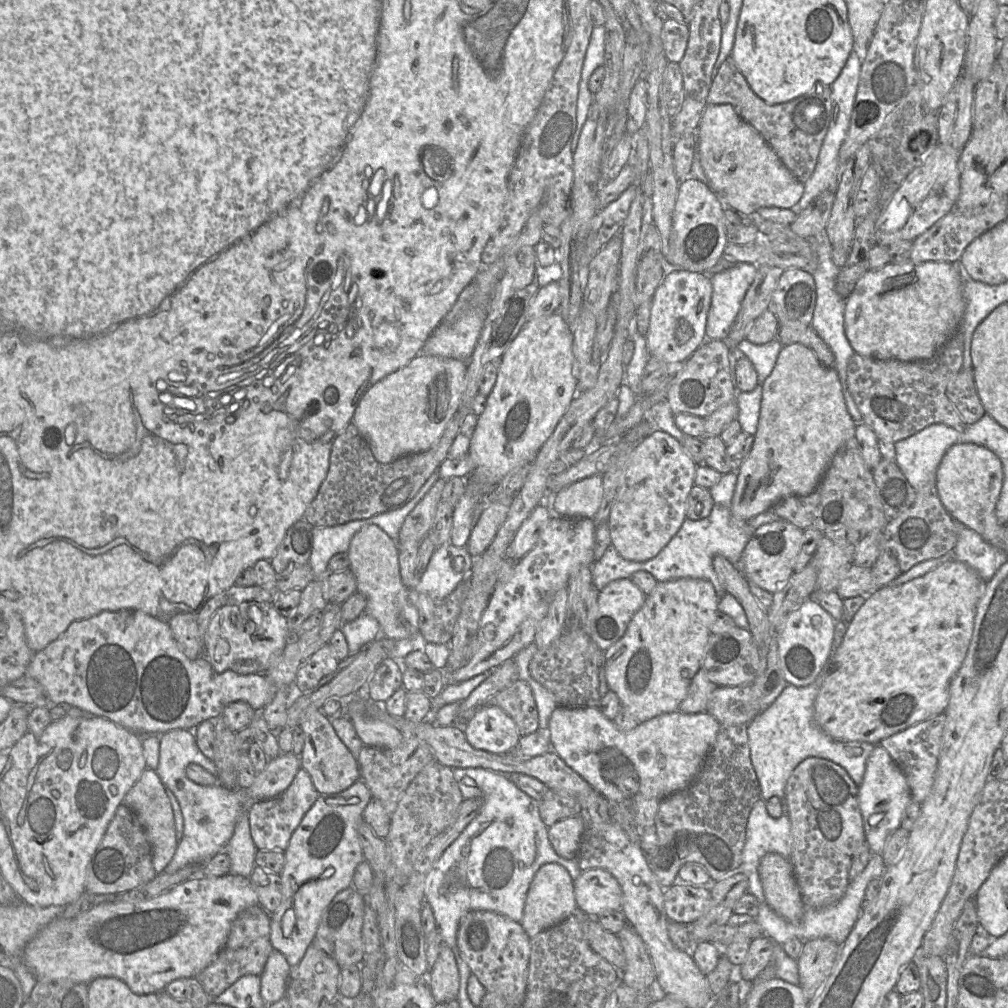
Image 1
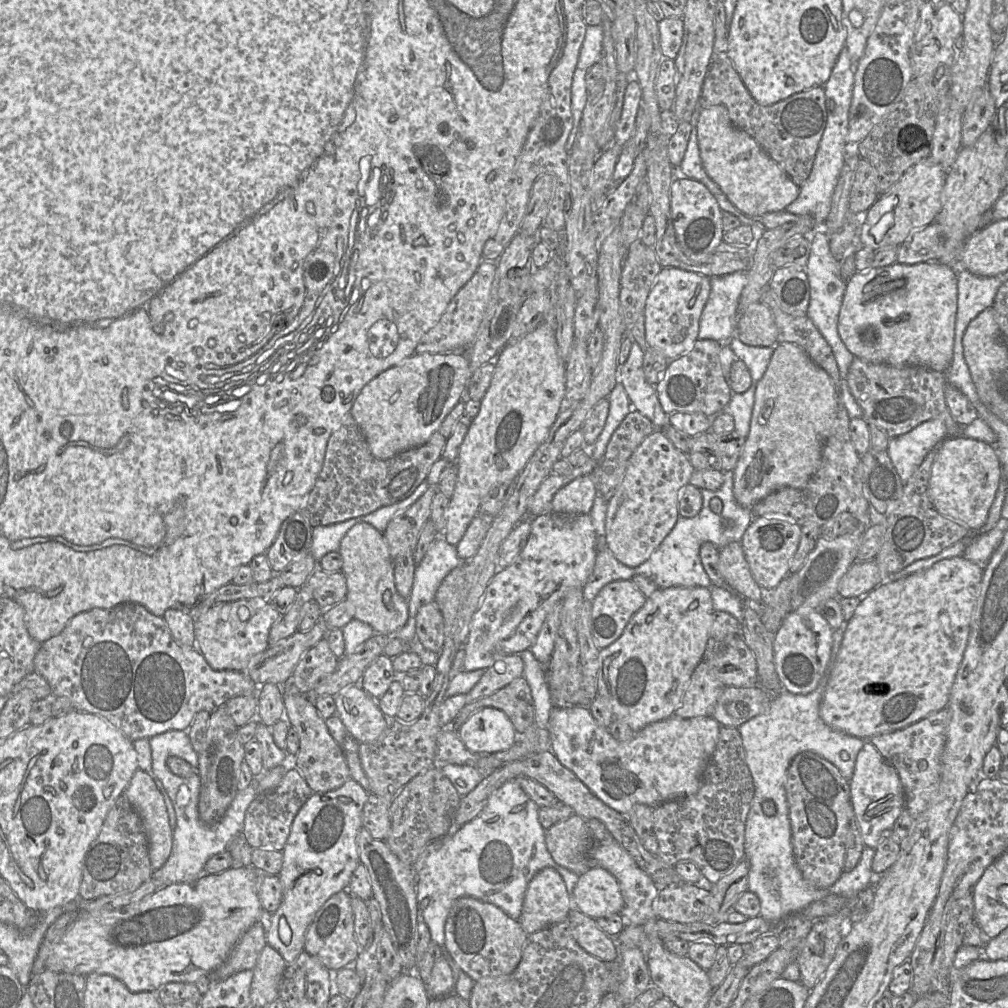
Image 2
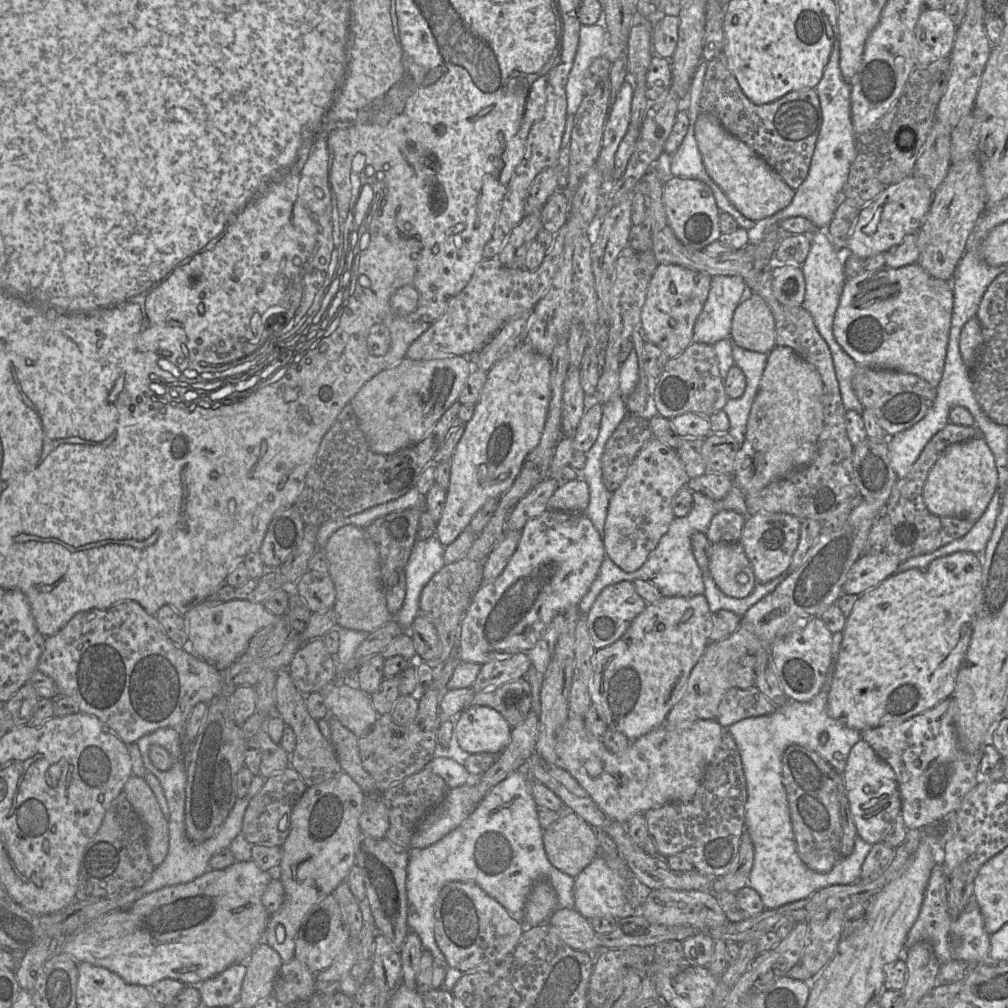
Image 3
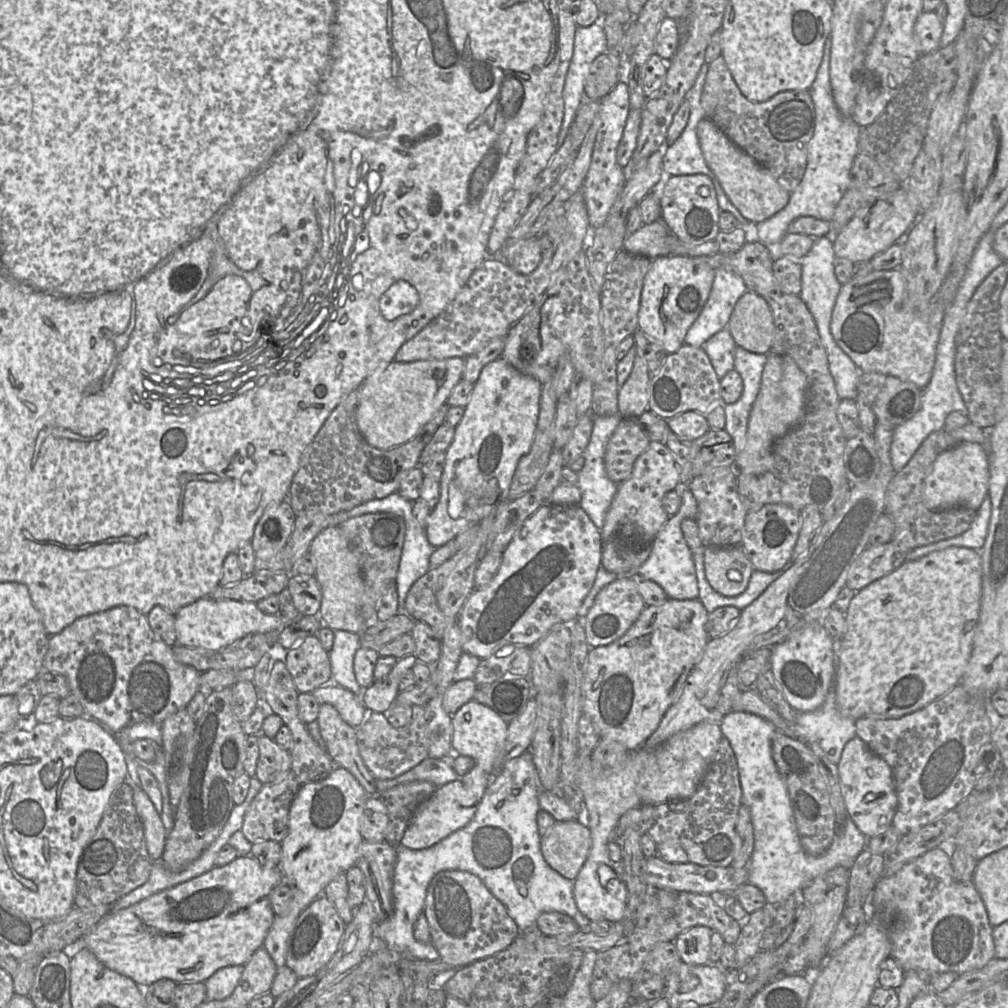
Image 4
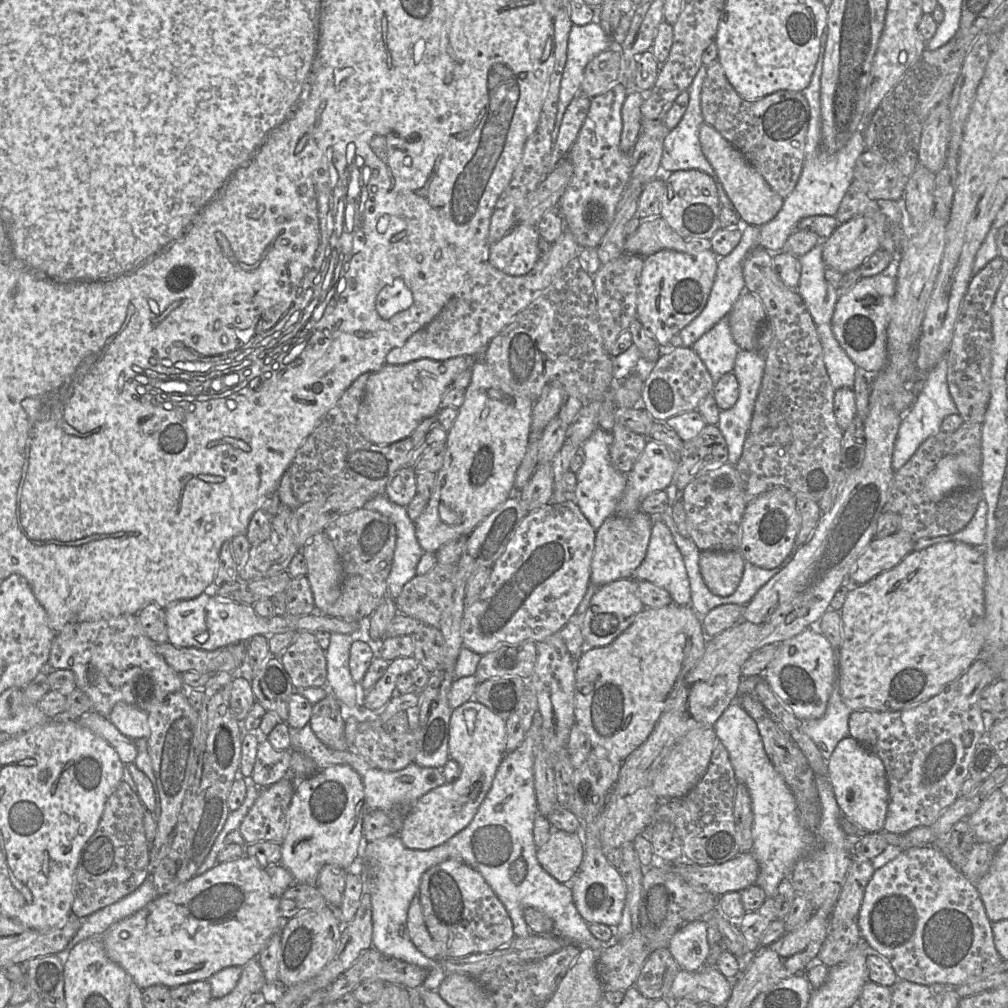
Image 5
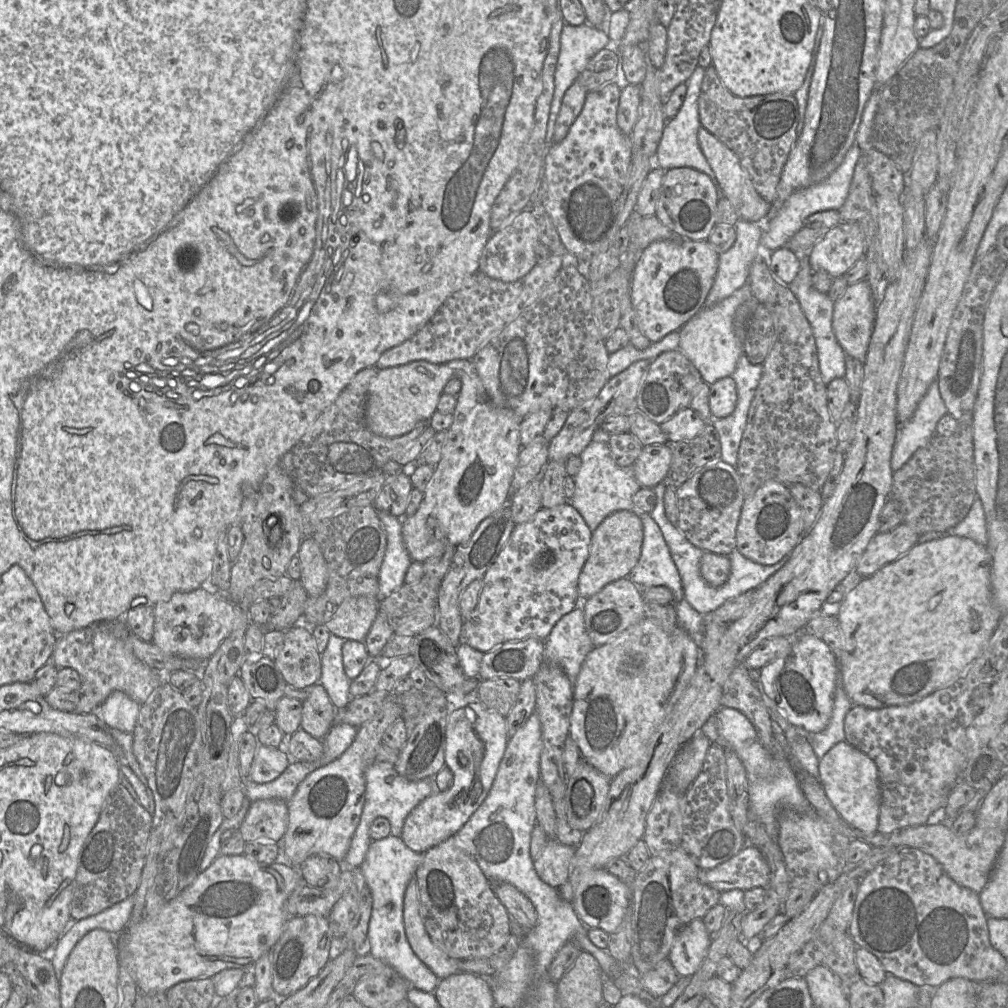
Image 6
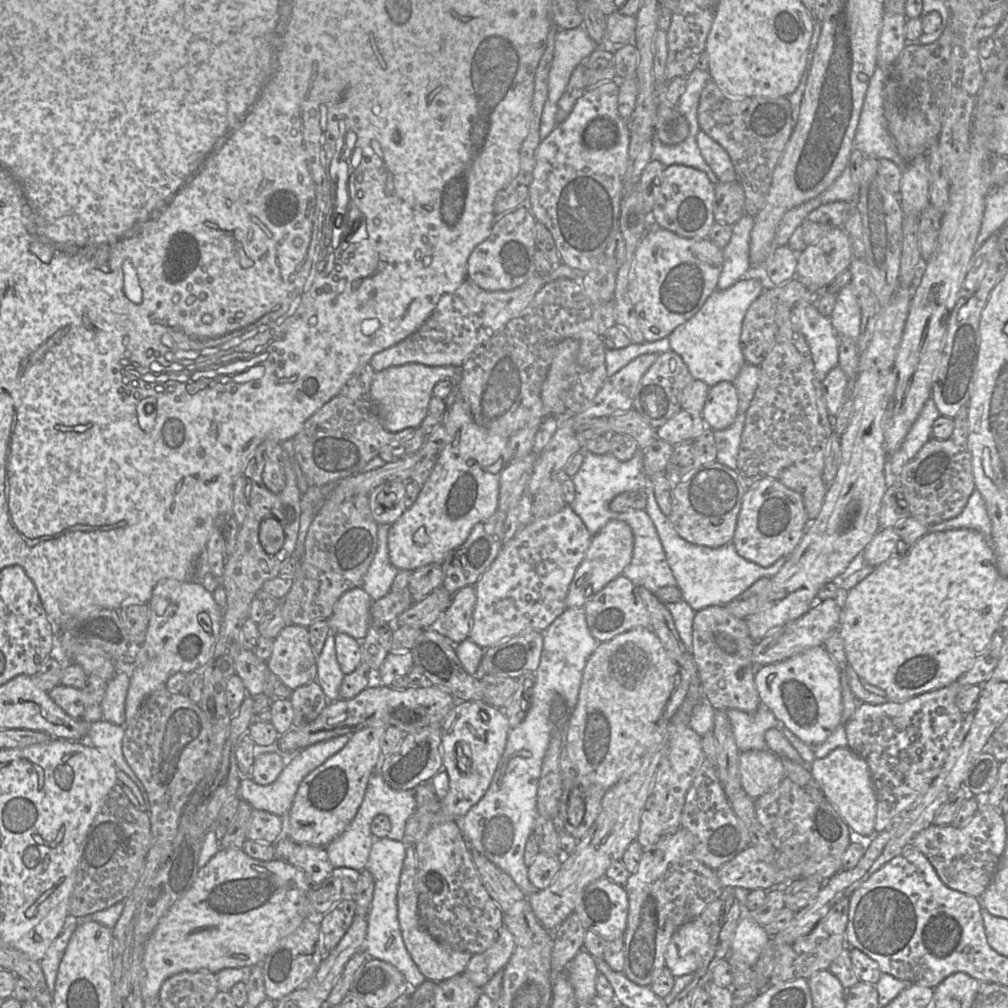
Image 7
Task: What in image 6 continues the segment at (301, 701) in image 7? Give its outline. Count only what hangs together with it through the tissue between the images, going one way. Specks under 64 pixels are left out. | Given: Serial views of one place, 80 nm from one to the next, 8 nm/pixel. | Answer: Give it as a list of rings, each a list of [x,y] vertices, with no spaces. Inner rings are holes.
[[[320,683],[303,688],[308,697],[303,701],[301,728],[316,739],[324,739],[334,725],[337,707]]]

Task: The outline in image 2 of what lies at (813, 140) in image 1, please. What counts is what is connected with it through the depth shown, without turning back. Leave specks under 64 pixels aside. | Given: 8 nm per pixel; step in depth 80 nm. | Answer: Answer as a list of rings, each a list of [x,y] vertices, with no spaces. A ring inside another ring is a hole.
[[[721,52],[709,66],[698,102],[701,109],[723,105],[732,125],[750,135],[796,185],[801,186],[808,178],[826,124],[823,86],[762,106],[752,98],[726,52]]]

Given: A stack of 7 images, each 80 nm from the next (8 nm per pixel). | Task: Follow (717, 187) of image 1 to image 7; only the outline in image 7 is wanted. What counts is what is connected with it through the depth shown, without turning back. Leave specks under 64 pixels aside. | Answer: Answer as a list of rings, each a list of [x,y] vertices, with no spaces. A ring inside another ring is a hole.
[[[701,129],[697,134],[697,145],[702,157],[713,170],[718,181],[732,182],[737,180],[737,174],[729,154]]]

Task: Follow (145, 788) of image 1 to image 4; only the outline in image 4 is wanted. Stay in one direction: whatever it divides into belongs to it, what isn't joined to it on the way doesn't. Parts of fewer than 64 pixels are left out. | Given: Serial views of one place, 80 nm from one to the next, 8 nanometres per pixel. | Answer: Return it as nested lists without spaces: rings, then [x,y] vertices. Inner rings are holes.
[[[132,786],[133,800],[144,827],[146,848],[150,859],[160,860],[164,851],[167,831],[154,804],[141,786]]]

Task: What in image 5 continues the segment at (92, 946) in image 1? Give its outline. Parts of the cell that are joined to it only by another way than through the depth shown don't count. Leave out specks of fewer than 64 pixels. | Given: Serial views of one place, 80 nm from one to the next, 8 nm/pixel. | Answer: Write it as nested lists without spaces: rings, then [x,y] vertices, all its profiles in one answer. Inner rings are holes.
[[[242,855],[241,857],[231,861],[217,863],[205,873],[196,875],[190,880],[180,884],[171,892],[158,896],[149,902],[144,908],[112,925],[102,935],[102,942],[106,955],[111,961],[120,965],[132,977],[134,983],[141,989],[146,989],[157,984],[164,985],[168,988],[174,988],[189,982],[209,980],[213,974],[229,966],[243,968],[249,960],[258,958],[259,954],[274,934],[281,932],[283,920],[279,911],[280,899],[283,893],[294,882],[292,874],[281,863],[262,866],[255,858],[248,855]]]

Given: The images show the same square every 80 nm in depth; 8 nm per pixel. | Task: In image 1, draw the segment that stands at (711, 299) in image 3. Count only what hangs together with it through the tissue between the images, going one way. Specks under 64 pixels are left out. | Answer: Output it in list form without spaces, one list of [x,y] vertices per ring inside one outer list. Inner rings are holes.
[[[736,263],[726,270],[709,275],[712,297],[705,329],[707,340],[727,340],[756,271],[757,266],[754,264]]]

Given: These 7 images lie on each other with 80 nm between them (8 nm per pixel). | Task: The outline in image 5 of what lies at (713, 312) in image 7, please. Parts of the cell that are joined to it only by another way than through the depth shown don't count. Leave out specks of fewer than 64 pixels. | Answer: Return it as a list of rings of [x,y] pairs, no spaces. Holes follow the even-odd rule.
[[[729,315],[720,319],[691,348],[705,364],[714,383],[725,374],[733,372],[740,348],[732,336]]]

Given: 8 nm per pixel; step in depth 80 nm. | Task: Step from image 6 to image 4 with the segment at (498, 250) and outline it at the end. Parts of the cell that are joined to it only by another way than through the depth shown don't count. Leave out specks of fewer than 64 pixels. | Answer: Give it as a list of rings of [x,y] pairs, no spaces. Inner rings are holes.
[[[538,237],[508,240],[500,252],[500,258],[519,273],[533,272],[542,259]]]

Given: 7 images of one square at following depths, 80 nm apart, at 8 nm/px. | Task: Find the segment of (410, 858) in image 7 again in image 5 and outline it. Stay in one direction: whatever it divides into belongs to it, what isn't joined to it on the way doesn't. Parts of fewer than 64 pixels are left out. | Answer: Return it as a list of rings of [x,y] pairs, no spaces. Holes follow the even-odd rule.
[[[419,891],[412,899],[407,913],[407,929],[411,941],[426,957],[434,960],[442,960],[442,952],[431,937],[426,926],[422,906],[420,904]]]

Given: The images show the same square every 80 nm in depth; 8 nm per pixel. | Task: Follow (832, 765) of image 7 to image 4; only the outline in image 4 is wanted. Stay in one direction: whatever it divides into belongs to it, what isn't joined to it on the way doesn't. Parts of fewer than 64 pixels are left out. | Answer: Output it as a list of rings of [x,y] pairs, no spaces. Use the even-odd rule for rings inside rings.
[[[856,736],[846,743],[837,768],[847,813],[859,831],[870,838],[892,826],[898,800],[890,766]]]

